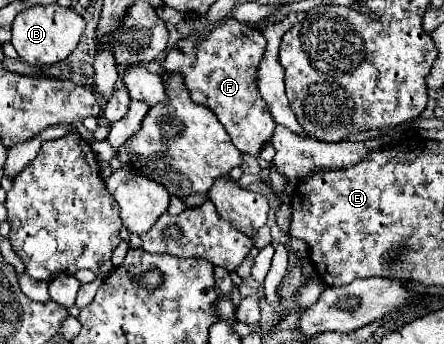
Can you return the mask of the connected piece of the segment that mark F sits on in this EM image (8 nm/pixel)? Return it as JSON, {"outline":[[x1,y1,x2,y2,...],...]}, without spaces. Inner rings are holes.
{"outline":[[233,16,219,22,207,34,191,32,187,38,181,38,173,50,161,60,165,76,181,74,183,84,189,90,189,96,195,104,207,106,225,126,233,144,251,156,259,156,261,148,271,142,275,122,263,98,259,98,257,86,257,64,265,50,265,38,259,28,237,22]]}

